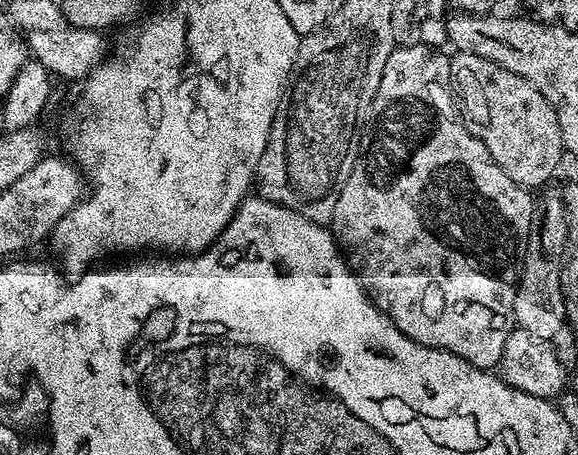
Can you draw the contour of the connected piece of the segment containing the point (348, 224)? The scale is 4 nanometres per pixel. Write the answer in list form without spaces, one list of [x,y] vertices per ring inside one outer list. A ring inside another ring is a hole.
[[[400,46],[394,49],[388,56],[388,64],[384,64],[384,72],[380,76],[380,88],[376,88],[376,96],[373,104],[370,105],[368,115],[368,125],[365,127],[362,141],[358,148],[358,159],[352,168],[352,172],[348,176],[348,180],[344,184],[344,188],[340,192],[340,200],[336,200],[336,212],[334,213],[334,221],[332,223],[332,233],[335,242],[338,243],[343,255],[345,265],[351,267],[355,274],[358,275],[358,283],[366,289],[366,297],[382,311],[387,314],[396,324],[396,328],[400,328],[400,332],[404,332],[404,336],[411,338],[413,342],[418,342],[421,346],[428,348],[440,348],[452,352],[456,356],[460,356],[464,360],[468,360],[468,364],[472,364],[481,370],[493,371],[495,367],[502,361],[502,353],[506,347],[511,331],[515,329],[516,323],[514,320],[514,291],[516,289],[516,275],[522,269],[522,257],[526,251],[526,241],[530,235],[530,225],[534,219],[534,208],[536,198],[527,187],[516,184],[516,180],[512,180],[512,176],[508,176],[508,172],[504,172],[504,168],[500,168],[500,164],[496,164],[496,160],[492,160],[492,156],[488,152],[488,148],[484,148],[484,144],[476,136],[472,136],[472,132],[468,132],[468,128],[462,123],[462,116],[456,101],[456,95],[452,89],[450,81],[450,58],[447,55],[442,55],[441,49],[432,46]]]

